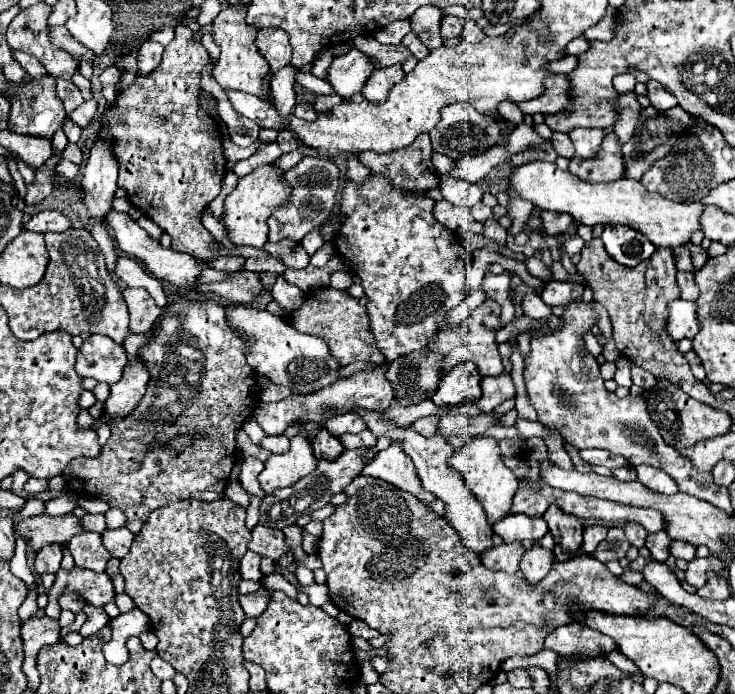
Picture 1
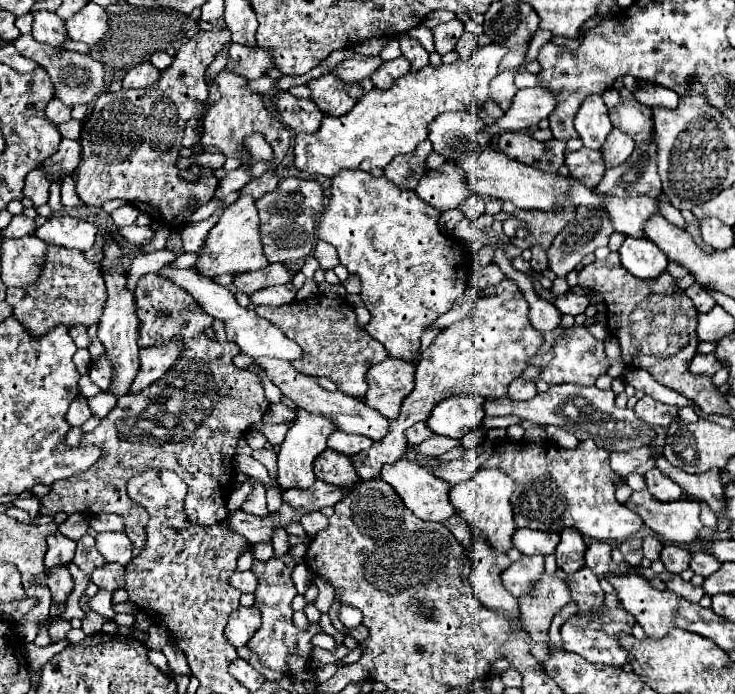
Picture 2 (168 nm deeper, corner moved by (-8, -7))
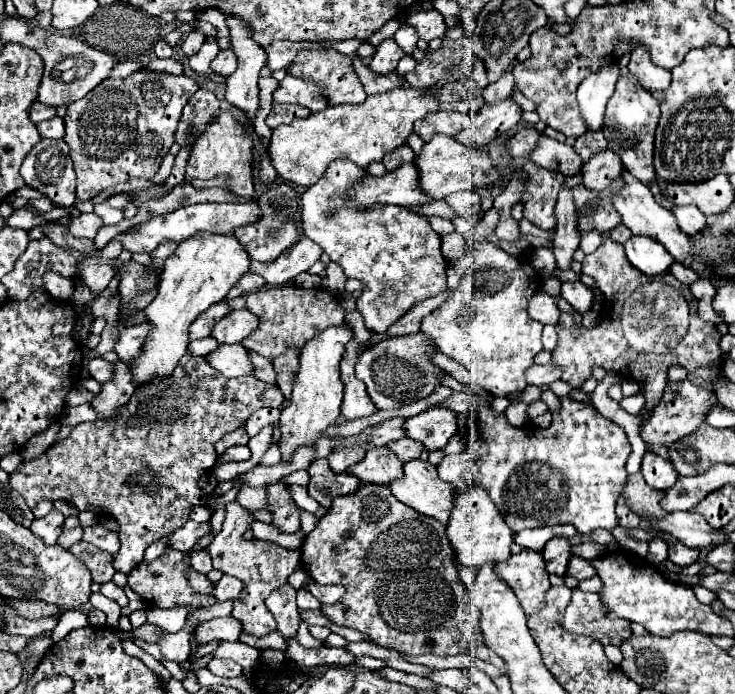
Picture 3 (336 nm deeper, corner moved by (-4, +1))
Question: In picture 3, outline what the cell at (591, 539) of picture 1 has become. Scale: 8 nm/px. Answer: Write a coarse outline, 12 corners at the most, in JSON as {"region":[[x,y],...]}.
{"region":[[573,556],[565,576],[587,580],[595,576],[587,560]]}

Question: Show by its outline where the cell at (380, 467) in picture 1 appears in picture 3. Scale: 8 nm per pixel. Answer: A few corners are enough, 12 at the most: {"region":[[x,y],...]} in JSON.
{"region":[[407,462],[393,496],[447,524],[455,498],[431,462]]}

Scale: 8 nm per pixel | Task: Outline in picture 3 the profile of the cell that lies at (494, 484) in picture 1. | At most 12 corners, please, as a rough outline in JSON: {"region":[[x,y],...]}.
{"region":[[485,490],[455,496],[447,538],[473,572],[507,562],[513,532]]}

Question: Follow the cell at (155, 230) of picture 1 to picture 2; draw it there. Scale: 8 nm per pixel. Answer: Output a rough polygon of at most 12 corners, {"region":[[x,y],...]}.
{"region":[[137,224],[119,228],[131,244],[151,242],[155,230]]}

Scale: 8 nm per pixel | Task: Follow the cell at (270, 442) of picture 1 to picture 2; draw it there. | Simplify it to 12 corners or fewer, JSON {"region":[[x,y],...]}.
{"region":[[271,448],[253,450],[253,458],[269,470],[277,483],[277,452]]}

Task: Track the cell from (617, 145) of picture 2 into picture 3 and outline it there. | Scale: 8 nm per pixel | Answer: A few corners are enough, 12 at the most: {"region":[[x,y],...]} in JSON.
{"region":[[613,150],[595,154],[581,170],[583,184],[605,190],[621,172]]}

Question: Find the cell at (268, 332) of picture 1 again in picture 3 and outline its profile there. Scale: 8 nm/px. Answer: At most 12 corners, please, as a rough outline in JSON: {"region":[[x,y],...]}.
{"region":[[233,310],[211,330],[219,344],[235,344],[257,328],[249,310]]}

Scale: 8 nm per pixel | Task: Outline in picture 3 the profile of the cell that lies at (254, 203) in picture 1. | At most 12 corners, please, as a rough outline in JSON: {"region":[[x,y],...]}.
{"region":[[201,234],[165,260],[135,386],[165,380],[191,322],[249,270],[233,234]]}

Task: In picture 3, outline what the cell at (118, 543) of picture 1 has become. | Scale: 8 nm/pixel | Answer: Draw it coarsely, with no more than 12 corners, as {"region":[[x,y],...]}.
{"region":[[99,524],[83,528],[83,540],[117,554],[119,536]]}

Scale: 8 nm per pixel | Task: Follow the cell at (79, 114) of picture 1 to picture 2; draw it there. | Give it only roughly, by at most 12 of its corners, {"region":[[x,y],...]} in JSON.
{"region":[[69,120],[57,126],[63,138],[79,140],[83,132],[81,120]]}

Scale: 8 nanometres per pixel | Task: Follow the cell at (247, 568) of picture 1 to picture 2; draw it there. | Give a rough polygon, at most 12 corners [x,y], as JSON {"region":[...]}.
{"region":[[251,570],[233,574],[231,586],[255,592],[259,582]]}

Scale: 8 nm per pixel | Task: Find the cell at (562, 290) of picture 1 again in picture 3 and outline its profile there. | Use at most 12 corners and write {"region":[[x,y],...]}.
{"region":[[563,282],[565,298],[581,314],[591,310],[593,292],[581,282]]}

